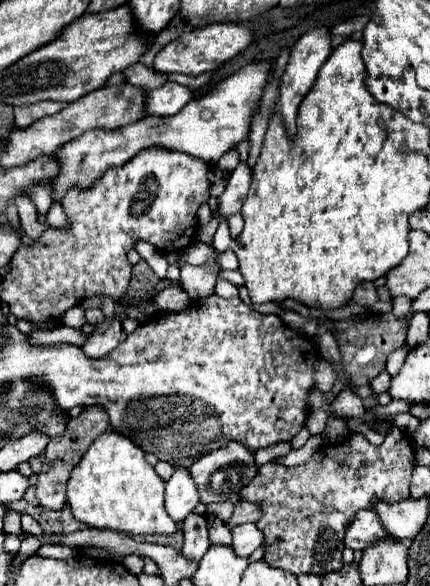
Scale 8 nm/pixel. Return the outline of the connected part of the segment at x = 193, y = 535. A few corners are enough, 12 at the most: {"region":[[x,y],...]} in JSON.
{"region":[[191,512],[183,520],[183,554],[201,560],[209,550],[209,524]]}

